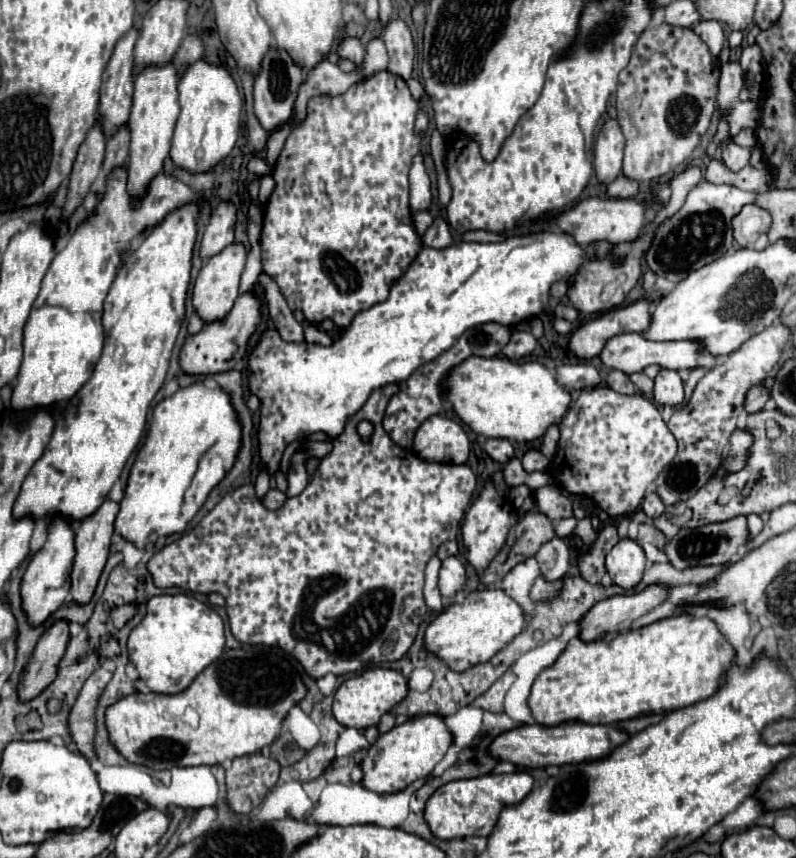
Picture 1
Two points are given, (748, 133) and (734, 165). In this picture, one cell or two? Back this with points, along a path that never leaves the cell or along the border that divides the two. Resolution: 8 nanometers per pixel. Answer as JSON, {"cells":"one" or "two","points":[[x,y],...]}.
{"cells":"two","points":[[729,140],[735,142],[736,144],[739,144],[740,146],[751,149]]}

